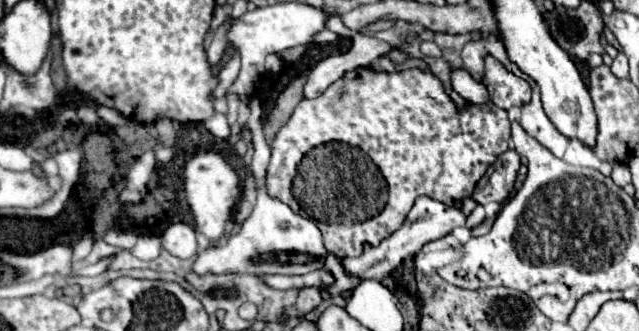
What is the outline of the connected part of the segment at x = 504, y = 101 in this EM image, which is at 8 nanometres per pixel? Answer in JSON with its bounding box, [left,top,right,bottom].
[485,56,531,110]

